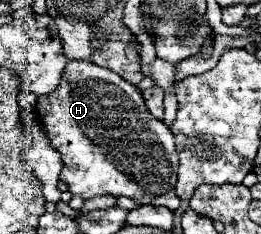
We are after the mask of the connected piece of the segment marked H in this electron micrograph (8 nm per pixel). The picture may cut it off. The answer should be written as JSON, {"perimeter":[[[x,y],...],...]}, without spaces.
{"perimeter":[[[69,61],[59,87],[45,97],[37,97],[37,111],[43,127],[47,129],[51,145],[61,155],[61,181],[69,185],[69,191],[73,195],[79,195],[83,199],[99,195],[125,195],[137,199],[141,205],[163,205],[171,211],[179,207],[181,201],[175,195],[175,171],[179,157],[171,129],[147,111],[143,97],[135,85],[127,83],[107,69],[95,67],[95,63]]]}

